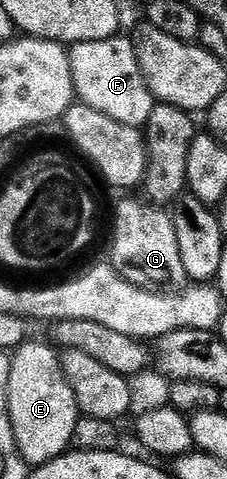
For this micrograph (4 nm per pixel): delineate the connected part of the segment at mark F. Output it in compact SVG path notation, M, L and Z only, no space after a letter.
M117 34L98 42L74 44L71 45L70 55L79 103L98 110L98 114L106 114L106 118L114 118L114 122L122 122L122 126L143 129L147 125L150 114L156 109L158 101L148 88L146 78L142 74L142 66L138 62L136 45L129 37L127 40L124 34Z

